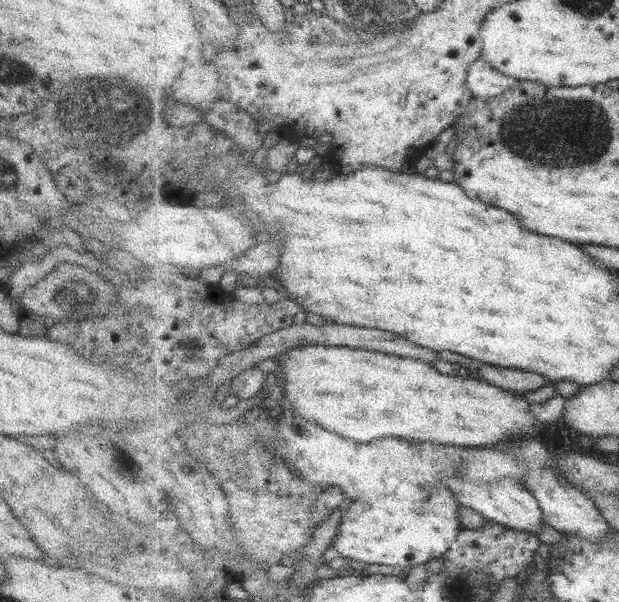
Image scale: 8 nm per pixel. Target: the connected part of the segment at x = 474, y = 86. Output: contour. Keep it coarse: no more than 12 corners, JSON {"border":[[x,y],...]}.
{"border":[[482,58],[468,69],[475,97],[488,100],[520,80]]}

